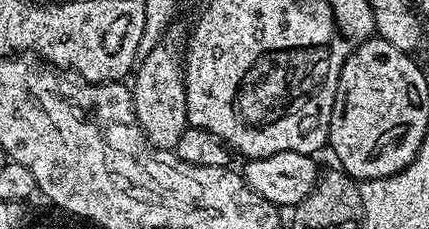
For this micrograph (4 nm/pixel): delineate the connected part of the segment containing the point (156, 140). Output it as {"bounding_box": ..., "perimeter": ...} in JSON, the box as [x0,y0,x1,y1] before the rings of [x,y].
{"bounding_box":[129,23,189,150],"perimeter":[[[172,23],[165,35],[157,42],[157,46],[153,46],[153,50],[149,50],[149,54],[138,61],[129,84],[133,110],[147,139],[155,147],[168,150],[173,150],[177,146],[181,134],[189,126],[183,81],[185,45],[189,39],[189,28],[188,25],[179,23]]]}

